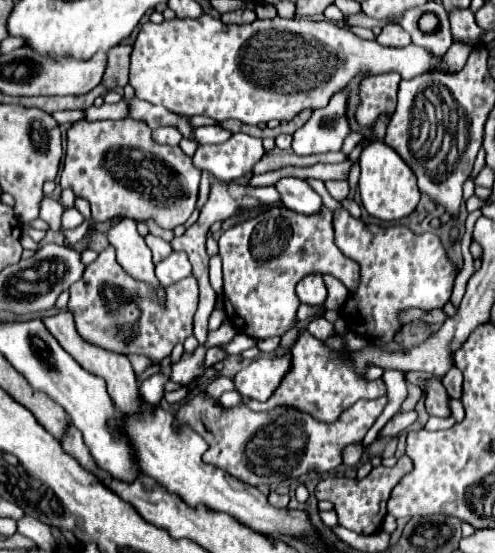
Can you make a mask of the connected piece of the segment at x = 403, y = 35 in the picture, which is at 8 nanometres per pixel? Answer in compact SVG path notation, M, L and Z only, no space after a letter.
M389 24L377 36L377 42L387 48L403 48L403 46L411 44L411 36L407 36L407 32L399 24Z

